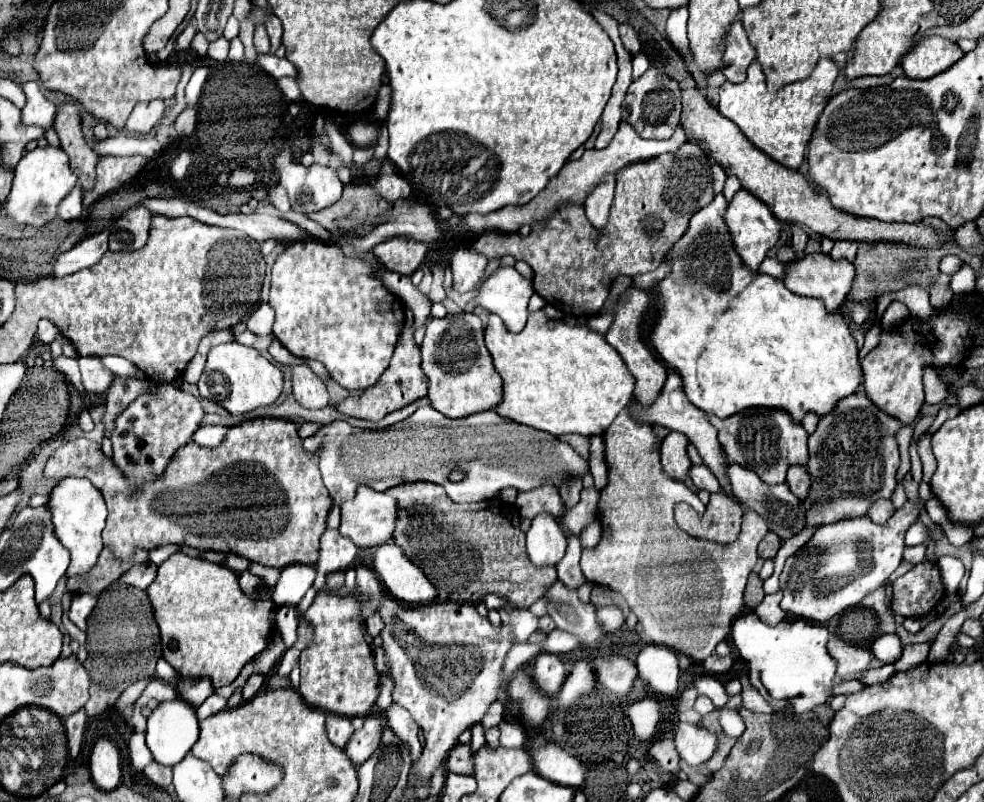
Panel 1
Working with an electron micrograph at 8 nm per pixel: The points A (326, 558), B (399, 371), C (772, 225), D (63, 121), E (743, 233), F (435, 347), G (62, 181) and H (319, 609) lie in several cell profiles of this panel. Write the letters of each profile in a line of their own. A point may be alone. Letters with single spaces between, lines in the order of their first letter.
A
B
C E
D
F
G
H

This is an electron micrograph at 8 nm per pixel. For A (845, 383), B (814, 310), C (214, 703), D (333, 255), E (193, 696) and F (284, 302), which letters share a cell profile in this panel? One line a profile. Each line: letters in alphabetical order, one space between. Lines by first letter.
A B
C
D F
E

